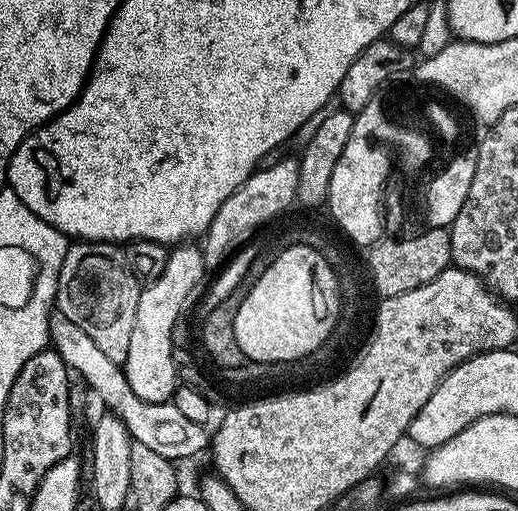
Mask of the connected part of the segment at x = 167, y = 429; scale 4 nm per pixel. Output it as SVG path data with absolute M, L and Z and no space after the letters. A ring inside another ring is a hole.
M59 312L53 313L50 319L50 342L57 354L62 356L62 360L68 366L73 375L81 374L88 384L87 389L100 397L100 402L109 411L119 414L120 419L130 432L133 442L151 448L152 451L158 452L158 456L166 456L173 460L179 458L192 458L195 454L200 454L209 449L210 430L208 426L194 424L172 401L151 402L142 400L134 396L134 388L124 375L123 365L117 364L114 360L108 359L98 344L94 344L92 337L87 332L82 332L74 320L70 320Z

